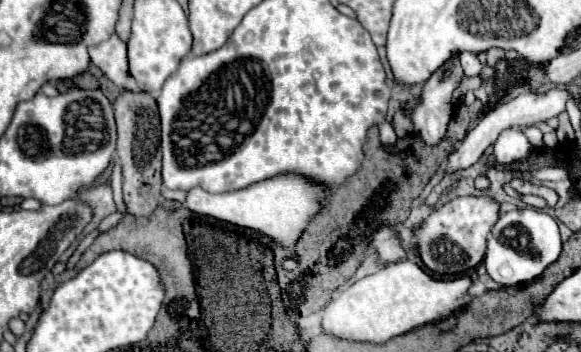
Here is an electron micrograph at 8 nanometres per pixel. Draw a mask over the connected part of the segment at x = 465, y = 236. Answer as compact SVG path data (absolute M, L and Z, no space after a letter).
M456 196L436 208L418 228L412 228L424 268L434 276L458 276L480 264L486 236L498 220L498 202L488 196Z

